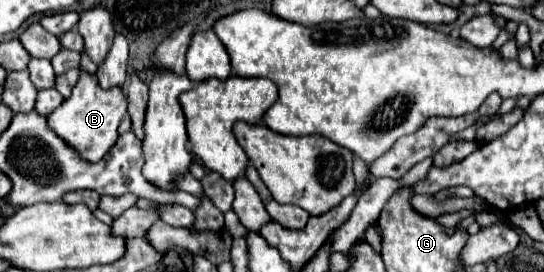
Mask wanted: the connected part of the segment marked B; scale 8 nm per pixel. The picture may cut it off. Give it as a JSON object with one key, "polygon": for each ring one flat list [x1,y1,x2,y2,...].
{"polygon":[[81,69,81,77,77,85,71,91,71,97,65,99,53,115,47,117,49,127,65,139,71,147,75,147,83,159,89,159,91,163,97,163,117,141,117,127,121,119,127,113,127,95,121,87,113,89,101,89,97,75,87,73]]}

